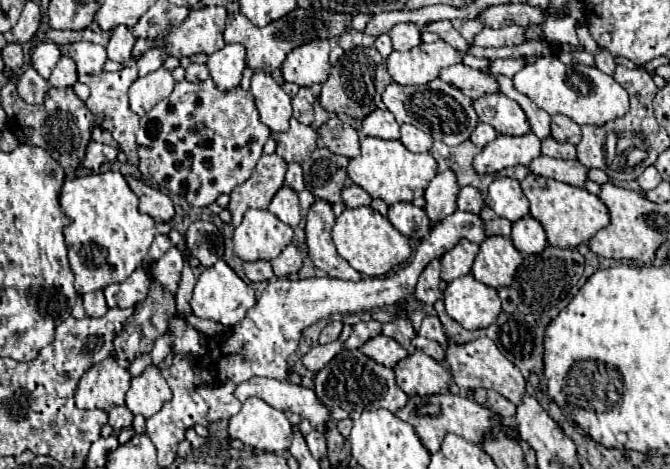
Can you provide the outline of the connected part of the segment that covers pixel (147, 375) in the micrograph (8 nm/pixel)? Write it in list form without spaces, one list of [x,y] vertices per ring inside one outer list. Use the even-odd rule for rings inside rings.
[[[147,366],[145,372],[131,380],[125,404],[133,414],[143,414],[145,418],[153,416],[161,406],[171,398],[169,384],[161,376],[157,366]]]

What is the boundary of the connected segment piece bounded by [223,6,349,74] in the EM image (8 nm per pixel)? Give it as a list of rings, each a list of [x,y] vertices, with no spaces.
[[[311,6],[307,10],[295,8],[285,18],[279,18],[279,20],[267,24],[265,28],[257,28],[243,14],[229,14],[223,36],[225,36],[225,44],[243,44],[247,48],[247,66],[249,68],[263,70],[263,72],[271,74],[273,70],[277,70],[283,64],[289,50],[293,50],[305,42],[311,42],[313,38],[339,38],[347,30],[349,30],[347,16],[333,14],[333,12],[323,10],[319,6]]]

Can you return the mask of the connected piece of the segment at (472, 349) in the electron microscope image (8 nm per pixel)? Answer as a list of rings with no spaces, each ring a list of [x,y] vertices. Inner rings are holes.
[[[477,338],[473,342],[467,344],[449,344],[447,346],[447,364],[451,368],[451,376],[455,380],[455,384],[463,390],[475,390],[475,388],[491,388],[497,390],[499,394],[503,394],[507,400],[511,400],[515,406],[519,406],[523,402],[525,396],[525,378],[521,376],[521,372],[517,370],[517,366],[513,366],[513,362],[509,362],[499,350],[497,346],[489,340],[489,338]]]

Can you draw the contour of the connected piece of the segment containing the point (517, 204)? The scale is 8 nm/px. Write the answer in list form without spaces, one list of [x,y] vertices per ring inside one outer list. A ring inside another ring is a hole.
[[[495,178],[489,186],[485,204],[501,218],[517,222],[529,214],[529,202],[519,186],[519,180],[513,178]]]

